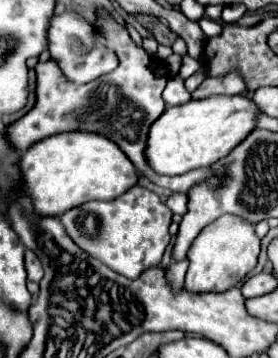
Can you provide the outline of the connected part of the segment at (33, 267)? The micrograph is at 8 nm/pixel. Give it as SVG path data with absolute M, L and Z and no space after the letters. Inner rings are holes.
M25 250L25 270L27 270L27 278L33 282L39 282L43 278L43 266L31 250Z

